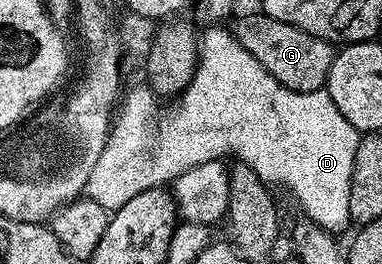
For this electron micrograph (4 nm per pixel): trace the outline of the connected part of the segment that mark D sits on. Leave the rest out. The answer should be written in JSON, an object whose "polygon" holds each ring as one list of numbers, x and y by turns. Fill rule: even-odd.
{"polygon":[[214,23,206,27,206,30,204,28,201,30,198,68,194,71,194,78,190,80,189,85,181,94,180,100,182,102,179,105,174,105,171,109,166,109,162,114,158,114,158,105,154,102,156,94,149,84,134,85,127,93,125,90,110,127,108,143,104,143,104,151,100,154,100,159,96,159,96,167,92,167,92,171,88,175,85,196,89,200,100,203,100,207,113,211,124,207,124,203,128,203,128,199,136,199,136,195,140,195,144,191,169,186,177,177,184,175,184,171,192,171,192,167,200,167,200,163,224,159,228,153,231,153,231,158,252,167,252,171,256,171,256,175,260,175,260,179,265,181,267,185,271,187,283,185,298,200,299,207,306,212,303,213,305,220,311,221,314,225,319,225,328,233,341,235,346,228,351,228,352,225,348,209,348,195,352,191,352,167,356,163,356,147,360,136,358,129,352,127,352,123,348,123,348,119,344,119,344,115,340,115,340,111,336,111,336,103,332,103,332,99,326,94,325,88,317,89,311,93,301,93,284,87,284,83,280,83,272,74,264,71,264,67,260,67,260,62,252,54,244,51,244,47,238,42,238,38,234,36,229,28,222,28,226,27]]}

